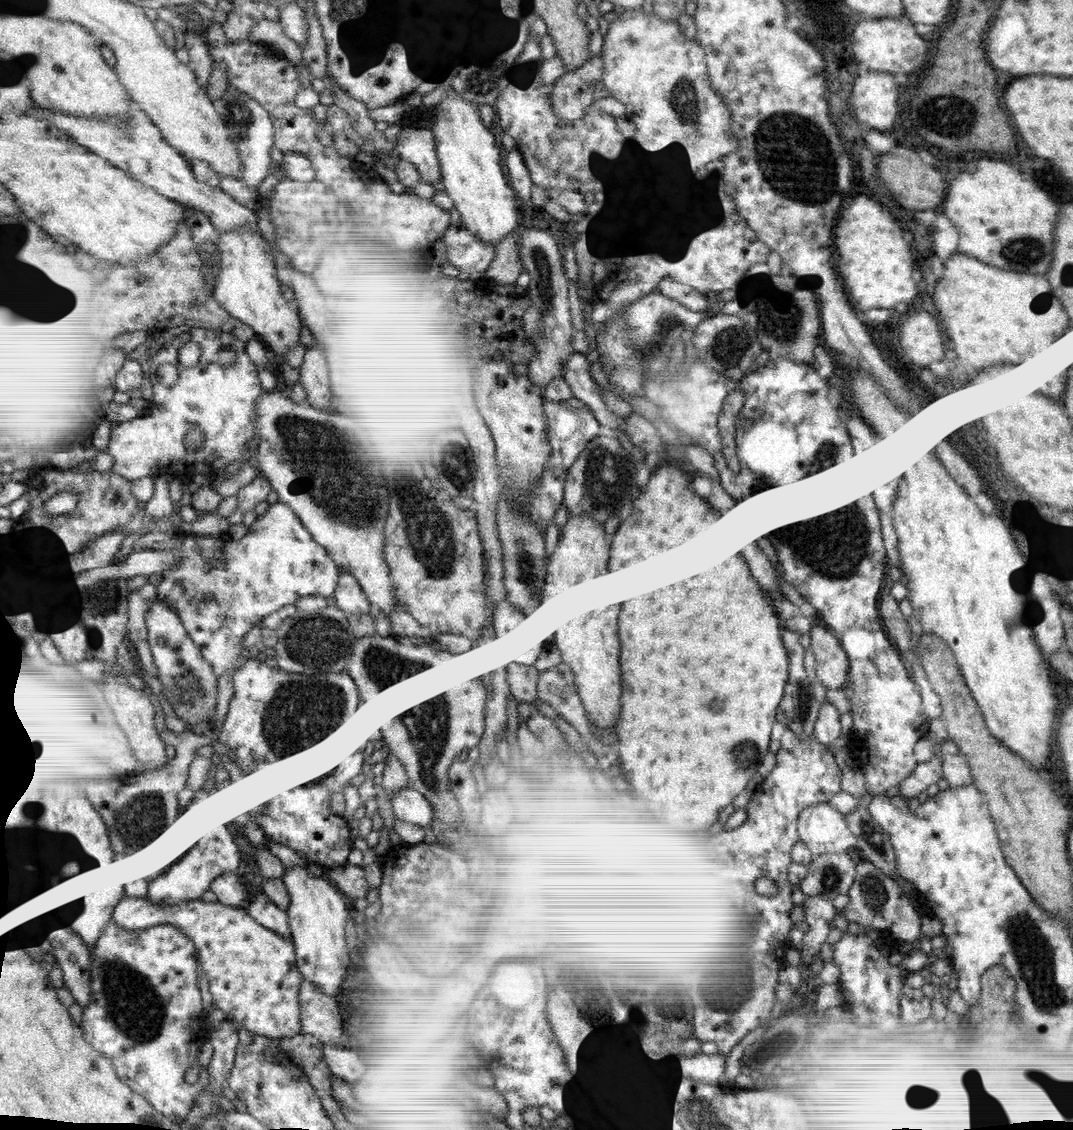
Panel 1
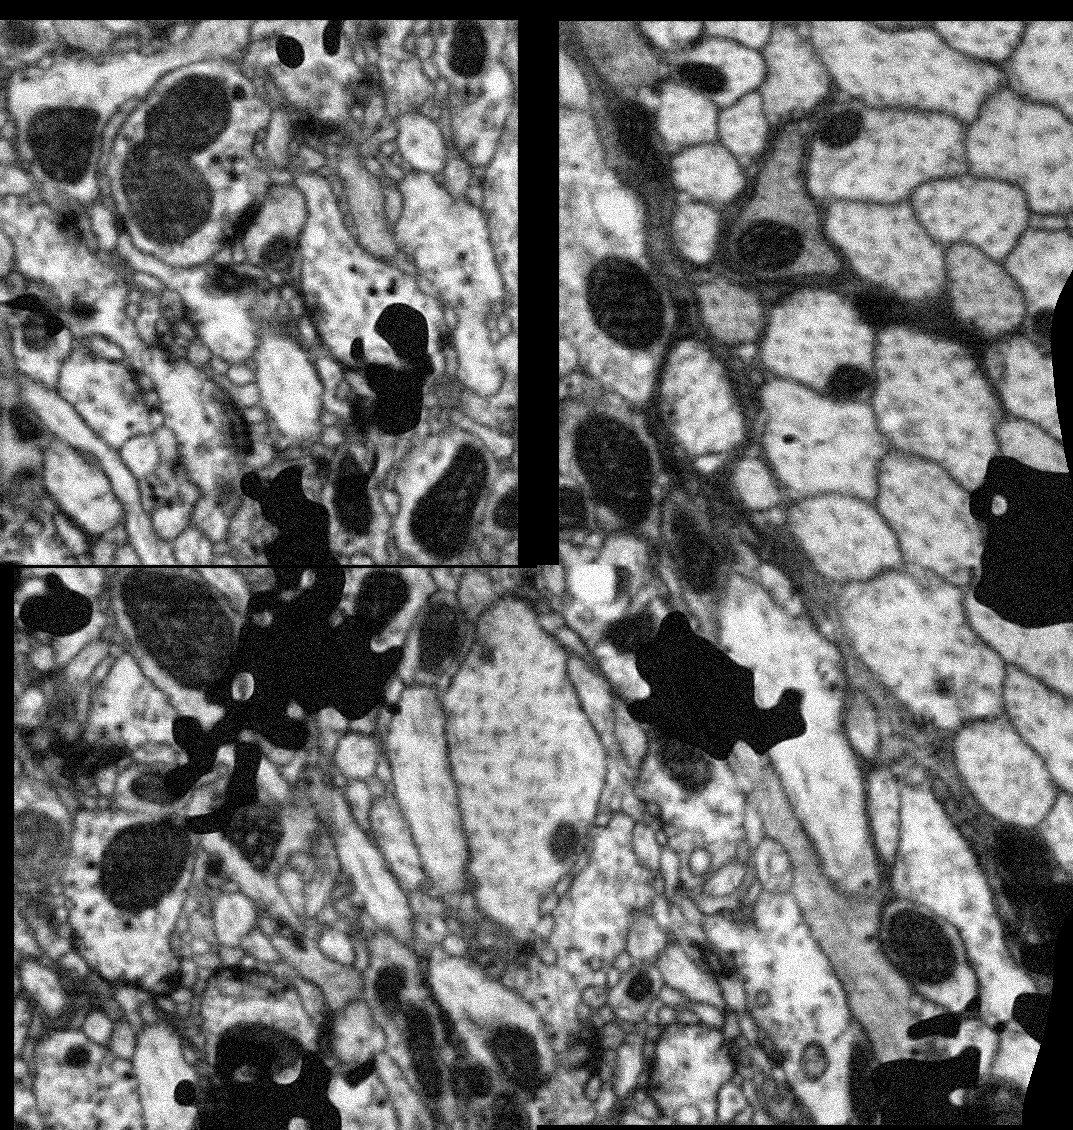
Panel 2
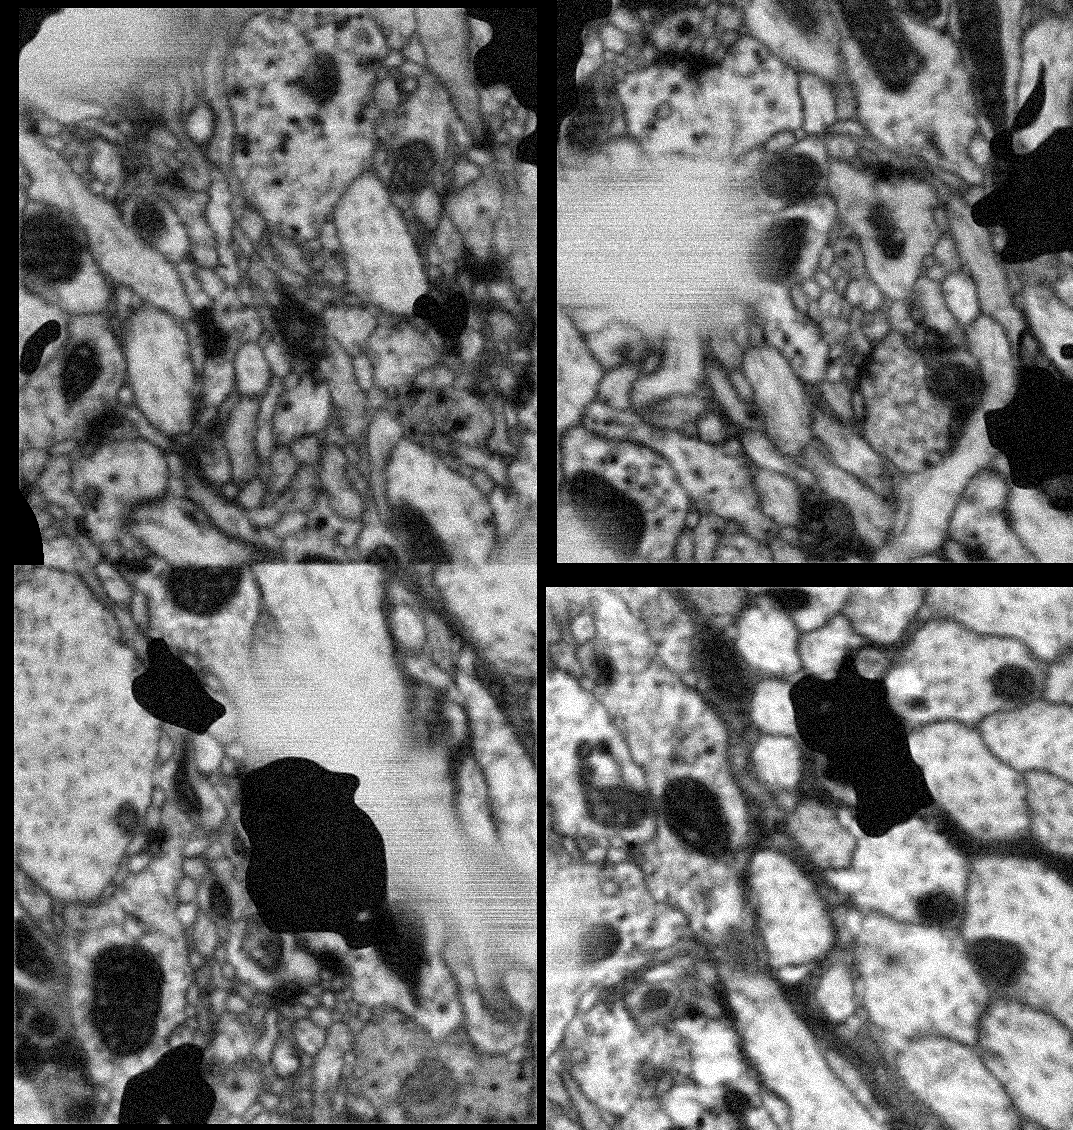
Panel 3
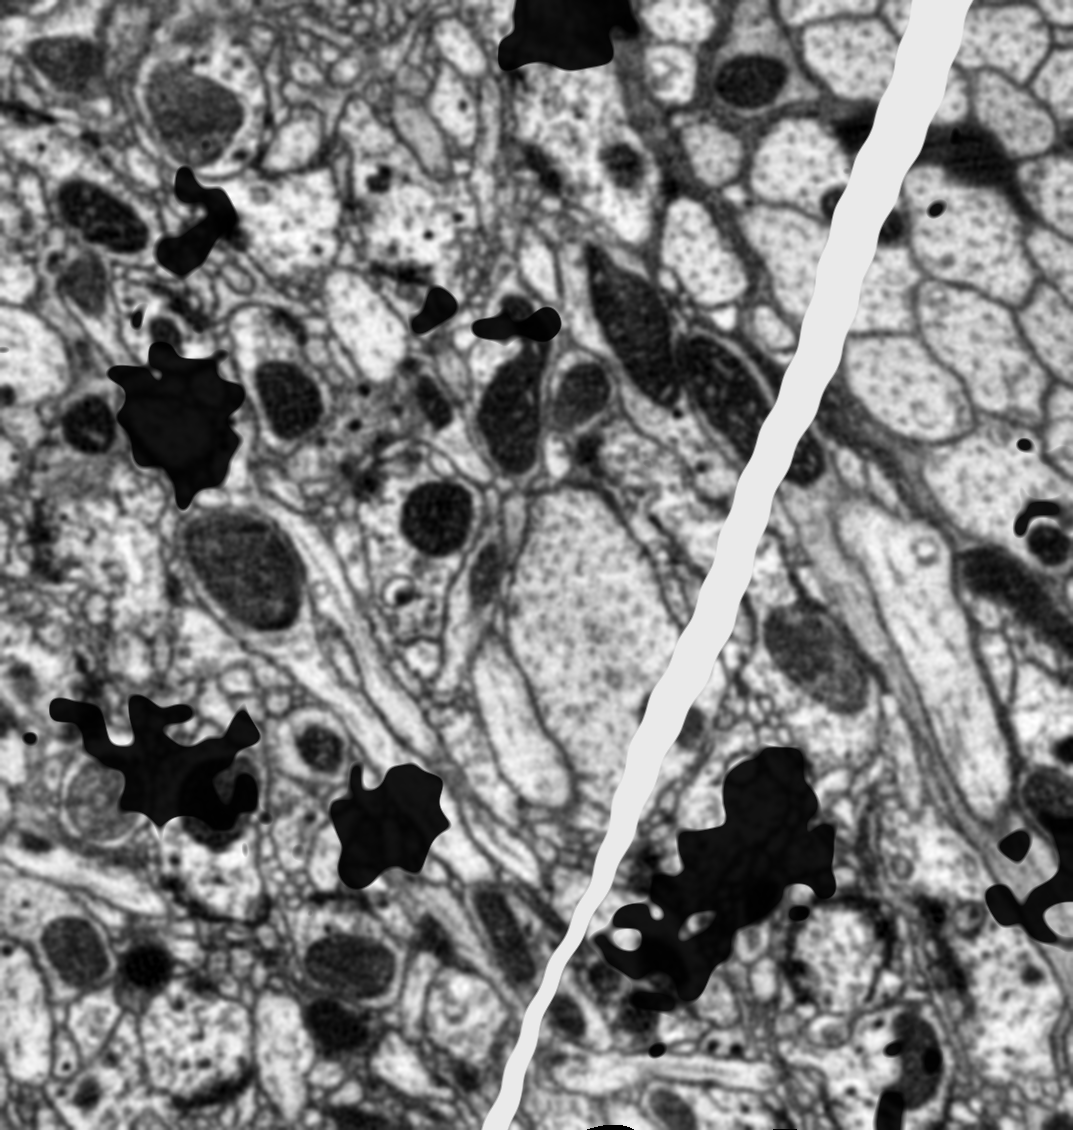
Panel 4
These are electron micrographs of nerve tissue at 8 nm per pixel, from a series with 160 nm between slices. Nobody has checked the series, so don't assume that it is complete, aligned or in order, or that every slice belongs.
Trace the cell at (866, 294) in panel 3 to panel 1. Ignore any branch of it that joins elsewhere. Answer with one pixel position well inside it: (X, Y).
(410, 805)

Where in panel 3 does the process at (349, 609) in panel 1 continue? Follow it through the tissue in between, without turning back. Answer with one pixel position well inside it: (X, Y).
(820, 116)

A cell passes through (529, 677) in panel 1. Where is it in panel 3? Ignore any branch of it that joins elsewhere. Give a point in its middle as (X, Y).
(912, 91)

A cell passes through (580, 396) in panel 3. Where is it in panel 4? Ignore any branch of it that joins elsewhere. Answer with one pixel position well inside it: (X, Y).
(12, 994)

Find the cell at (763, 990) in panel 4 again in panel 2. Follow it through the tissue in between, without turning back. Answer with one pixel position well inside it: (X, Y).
(629, 1061)

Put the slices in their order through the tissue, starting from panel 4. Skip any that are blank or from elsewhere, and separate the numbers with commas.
4, 2, 1, 3

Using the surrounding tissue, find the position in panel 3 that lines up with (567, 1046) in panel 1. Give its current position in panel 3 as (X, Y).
(1045, 545)

